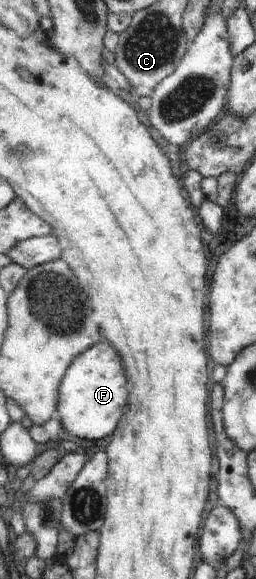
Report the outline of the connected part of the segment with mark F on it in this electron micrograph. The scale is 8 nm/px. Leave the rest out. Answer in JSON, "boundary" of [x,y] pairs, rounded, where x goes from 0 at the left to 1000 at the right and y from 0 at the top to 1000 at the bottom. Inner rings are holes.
{"boundary":[[[383,591],[285,618],[246,648],[223,677],[230,729],[301,756],[387,760],[434,753],[488,715],[496,701],[496,646],[465,611],[418,591]]]}

